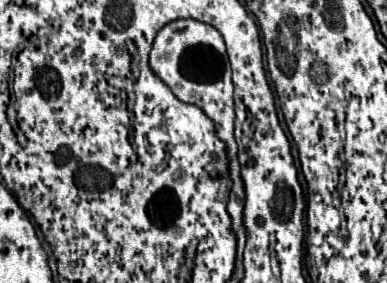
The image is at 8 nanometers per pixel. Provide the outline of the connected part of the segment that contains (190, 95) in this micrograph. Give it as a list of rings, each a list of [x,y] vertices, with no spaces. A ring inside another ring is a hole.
[[[177,19],[167,23],[155,37],[149,65],[153,73],[173,91],[173,95],[183,101],[197,105],[215,125],[215,135],[227,145],[227,159],[229,159],[229,175],[233,181],[227,211],[231,215],[231,229],[235,237],[245,237],[243,229],[243,181],[239,177],[239,163],[237,163],[237,143],[233,139],[233,83],[231,83],[231,66],[225,43],[221,33],[201,21],[195,19]]]

